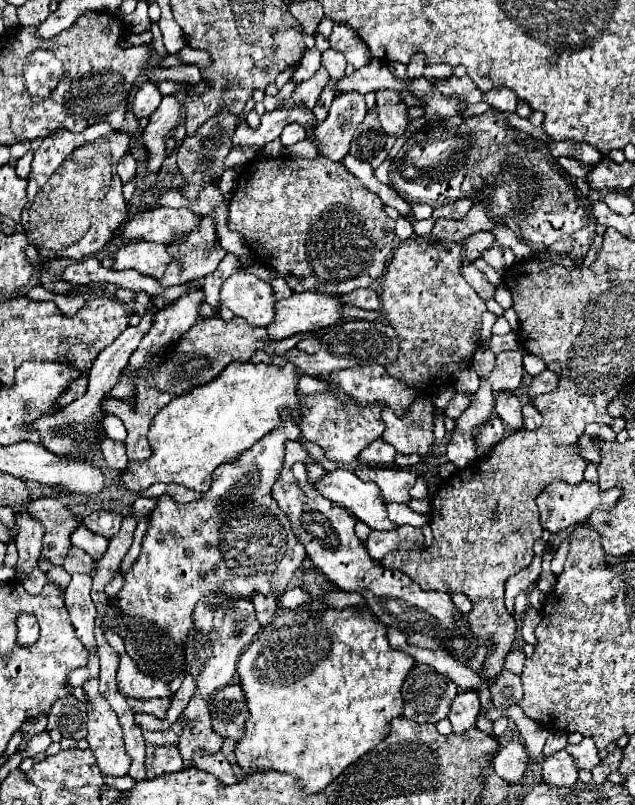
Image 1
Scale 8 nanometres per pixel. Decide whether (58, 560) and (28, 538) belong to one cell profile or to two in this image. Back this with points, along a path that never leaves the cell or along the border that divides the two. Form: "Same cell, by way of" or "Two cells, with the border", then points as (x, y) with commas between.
Two cells, with the border (24, 509), (25, 511), (28, 511), (30, 514), (33, 514), (42, 523), (42, 526), (44, 527), (43, 546), (41, 551), (42, 559)

